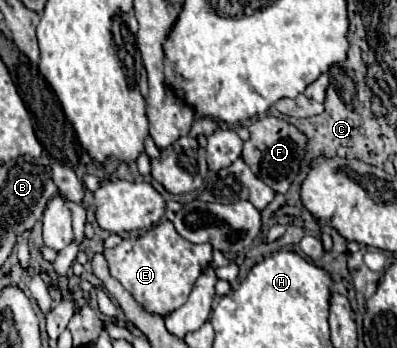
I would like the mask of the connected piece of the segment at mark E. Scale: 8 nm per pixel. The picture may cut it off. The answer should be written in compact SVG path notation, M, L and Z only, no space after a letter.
M162 220L154 228L146 230L142 238L124 238L116 248L104 250L104 256L108 260L110 274L142 308L152 314L166 316L188 300L196 278L212 260L212 246L184 240L170 220Z

